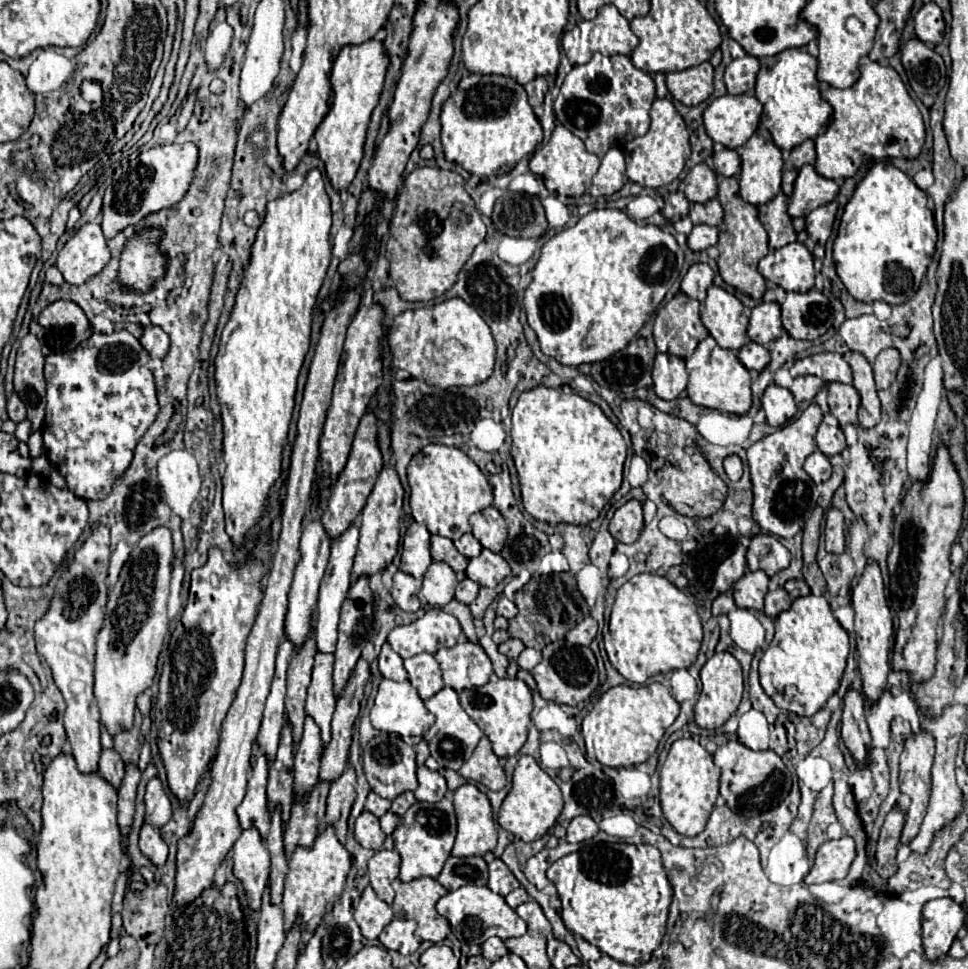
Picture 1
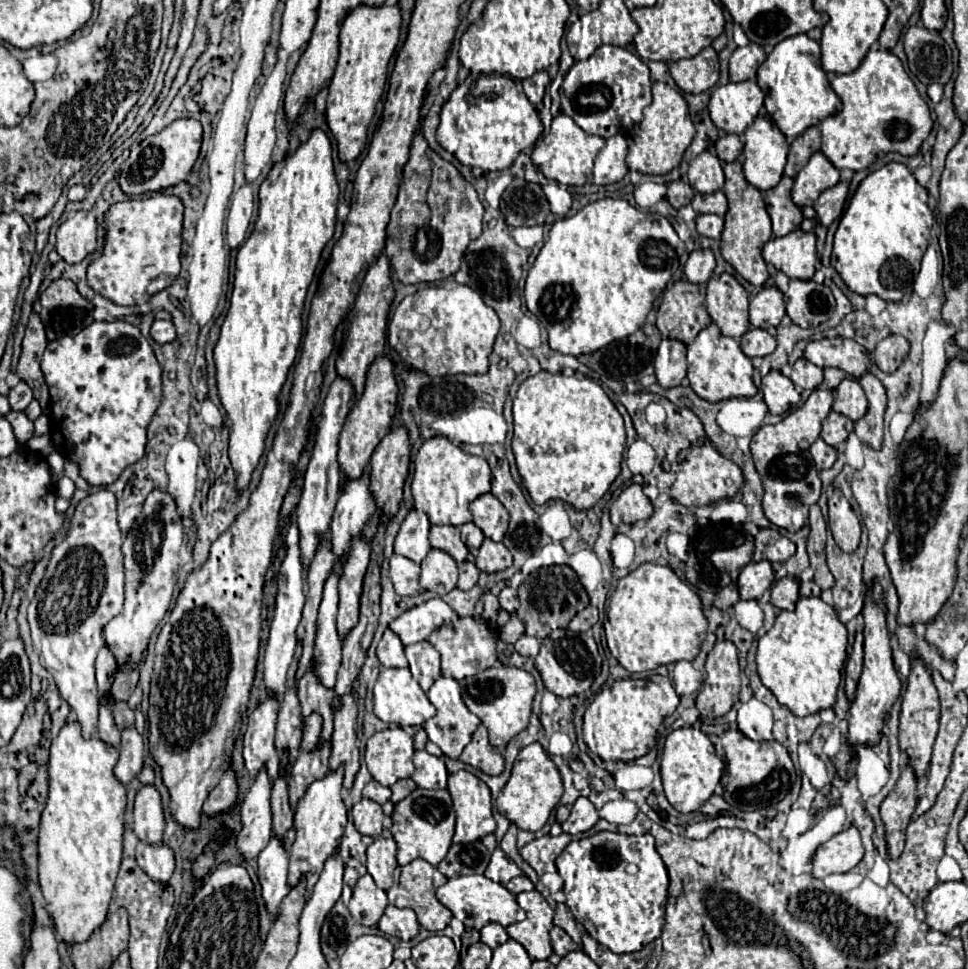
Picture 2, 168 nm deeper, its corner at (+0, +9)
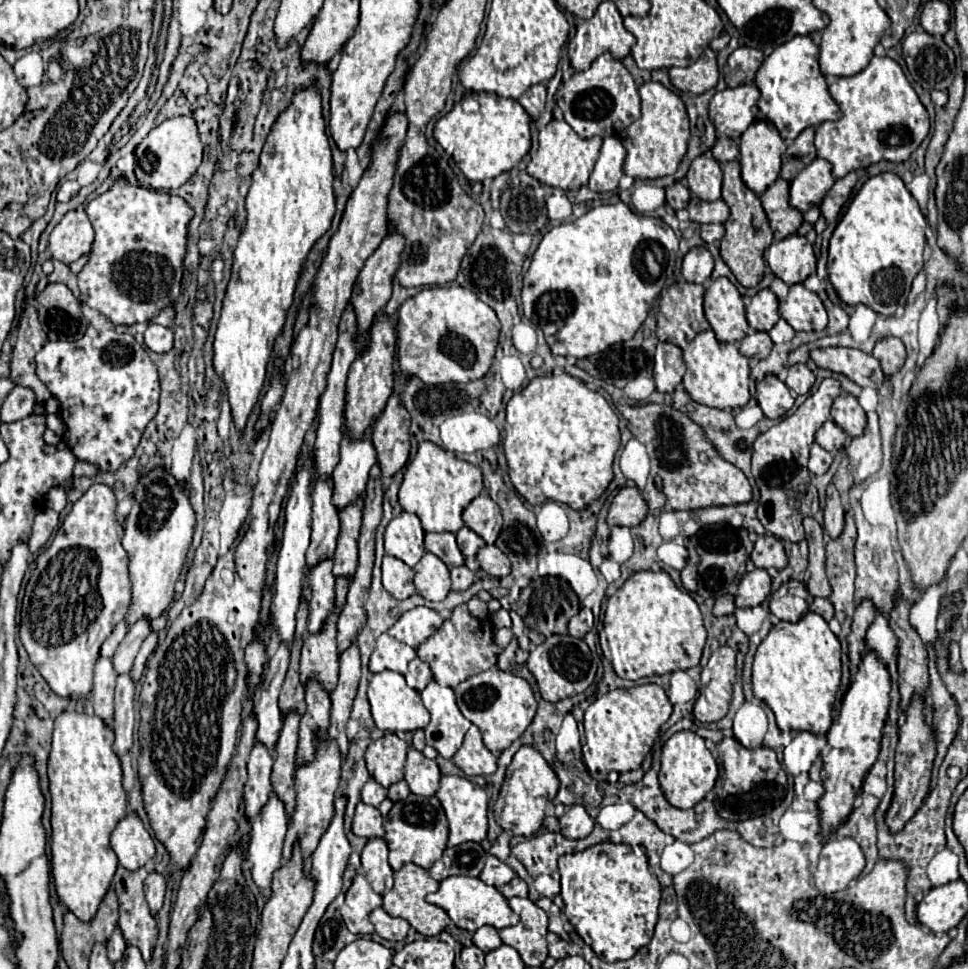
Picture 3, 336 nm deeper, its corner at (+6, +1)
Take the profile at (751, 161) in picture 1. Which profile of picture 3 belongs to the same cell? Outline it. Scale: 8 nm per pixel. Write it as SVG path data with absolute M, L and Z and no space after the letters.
M755 121L741 135L741 179L753 193L761 195L775 183L775 179L779 177L783 151L785 141L781 139L775 125L769 121Z

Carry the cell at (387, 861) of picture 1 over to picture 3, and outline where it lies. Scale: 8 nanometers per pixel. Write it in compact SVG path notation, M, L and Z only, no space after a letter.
M369 839L361 851L361 865L375 893L385 895L393 887L393 869L387 863L387 843L383 839Z

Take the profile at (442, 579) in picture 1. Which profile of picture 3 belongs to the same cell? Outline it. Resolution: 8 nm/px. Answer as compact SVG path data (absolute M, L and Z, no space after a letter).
M425 553L423 559L413 569L415 587L427 601L443 601L451 591L449 567L433 553Z

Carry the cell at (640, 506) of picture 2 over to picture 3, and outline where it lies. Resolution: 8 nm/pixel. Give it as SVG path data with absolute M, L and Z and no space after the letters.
M623 487L611 507L609 507L609 515L607 515L607 523L609 527L621 525L621 527L637 527L647 515L647 503L641 497L637 487Z

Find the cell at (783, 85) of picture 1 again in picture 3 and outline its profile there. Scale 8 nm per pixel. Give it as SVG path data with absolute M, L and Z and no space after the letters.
M795 37L773 49L755 75L755 85L761 91L759 111L777 127L785 141L793 141L807 127L815 127L823 121L837 121L841 117L837 103L827 91L817 59L819 47L811 41L811 37Z

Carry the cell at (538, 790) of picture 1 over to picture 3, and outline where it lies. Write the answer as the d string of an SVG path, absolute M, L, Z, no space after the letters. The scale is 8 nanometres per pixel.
M523 745L515 753L511 767L507 767L505 783L503 783L501 793L493 807L497 825L503 827L505 831L511 831L513 835L529 837L529 835L537 833L539 827L543 825L547 805L555 799L557 789L559 789L559 779L557 779L555 771L549 767L549 763L543 759L543 755L535 747Z

